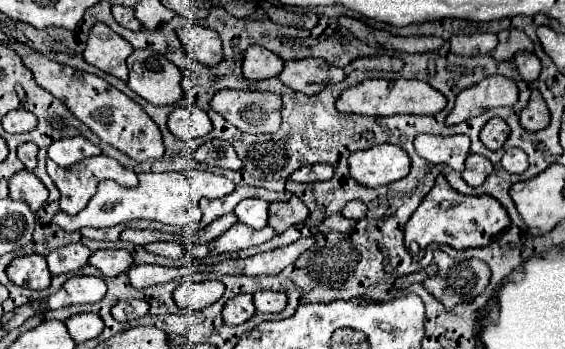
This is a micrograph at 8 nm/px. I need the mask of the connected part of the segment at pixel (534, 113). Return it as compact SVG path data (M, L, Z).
M539 90L531 92L529 104L523 108L523 112L519 116L519 124L525 130L533 130L533 132L543 130L543 128L549 126L549 110L547 110L547 104L545 104Z

